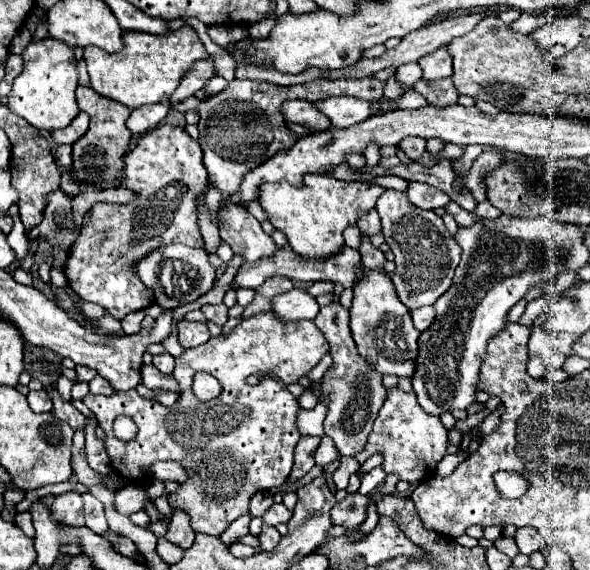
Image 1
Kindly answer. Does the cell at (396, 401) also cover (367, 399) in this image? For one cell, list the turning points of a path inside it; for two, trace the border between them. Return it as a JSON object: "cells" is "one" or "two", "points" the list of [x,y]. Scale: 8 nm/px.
{"cells":"two","points":[[354,456],[359,451],[362,451],[363,447],[367,444],[373,423],[383,403],[386,401],[388,391]]}

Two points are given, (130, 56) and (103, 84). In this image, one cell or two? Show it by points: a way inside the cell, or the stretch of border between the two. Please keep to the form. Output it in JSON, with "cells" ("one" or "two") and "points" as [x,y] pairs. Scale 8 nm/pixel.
{"cells":"one","points":[[120,76]]}

